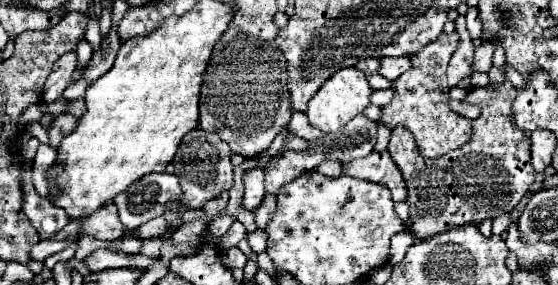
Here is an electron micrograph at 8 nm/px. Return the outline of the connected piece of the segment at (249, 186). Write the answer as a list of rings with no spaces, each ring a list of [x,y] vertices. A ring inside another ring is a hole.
[[[253,168],[253,170],[247,170],[245,176],[243,176],[243,182],[245,182],[245,194],[243,194],[243,210],[249,210],[253,212],[265,198],[265,190],[263,190],[263,168]]]

